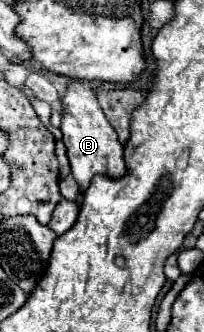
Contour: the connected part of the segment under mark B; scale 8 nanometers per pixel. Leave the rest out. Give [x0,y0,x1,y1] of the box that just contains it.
[62,82,126,206]

